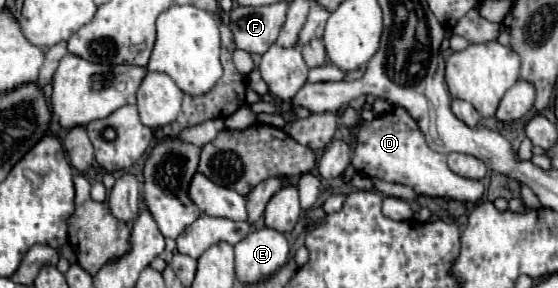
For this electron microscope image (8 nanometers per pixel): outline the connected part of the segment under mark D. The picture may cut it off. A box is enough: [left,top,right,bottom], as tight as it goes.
[338,105,484,203]

